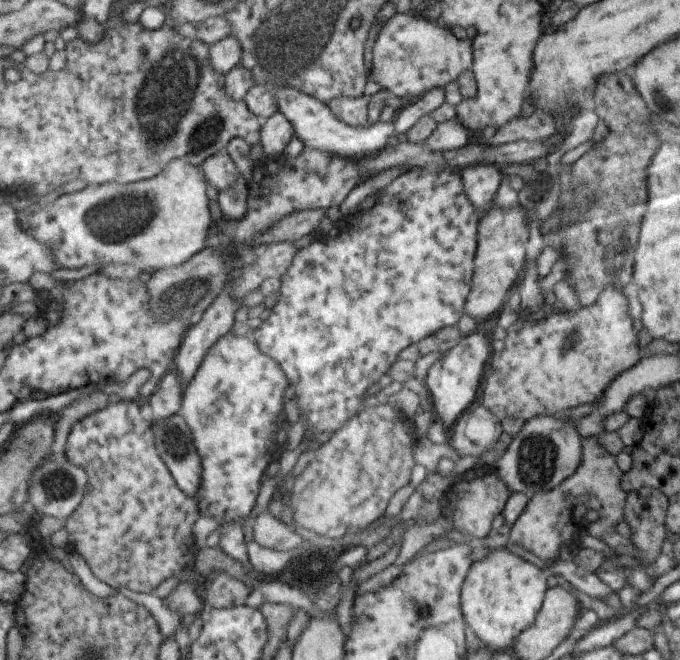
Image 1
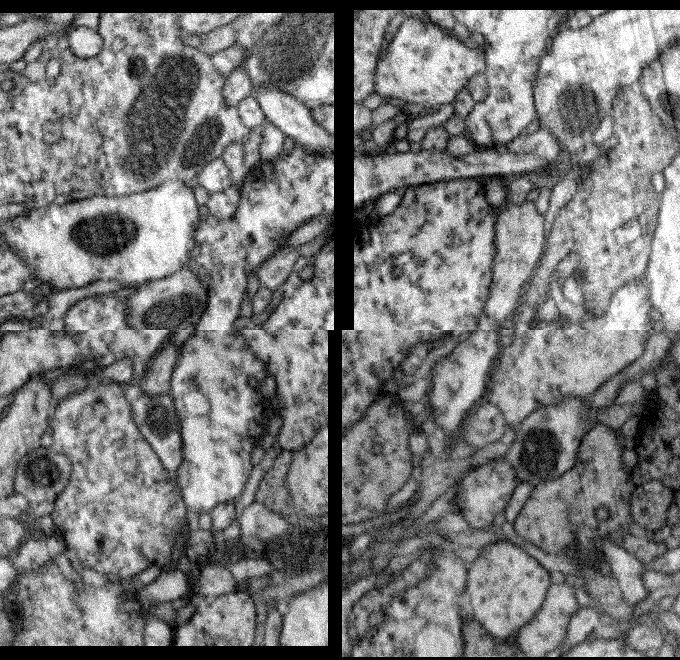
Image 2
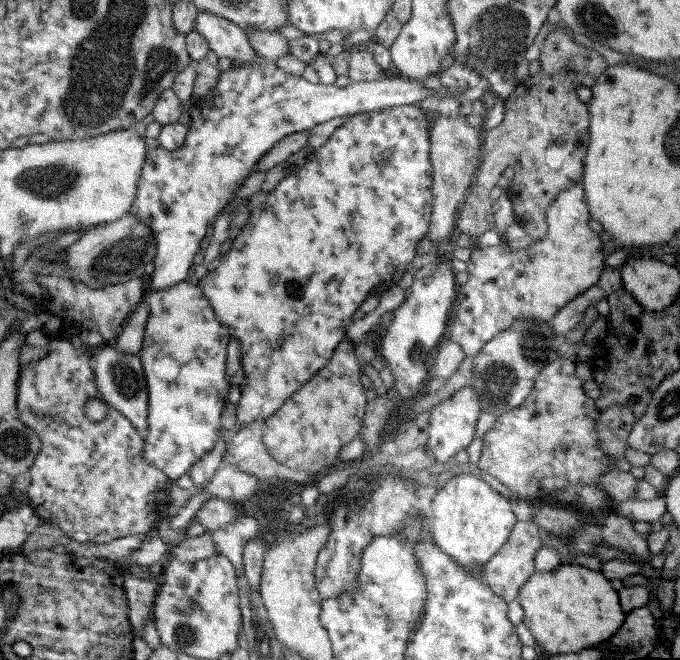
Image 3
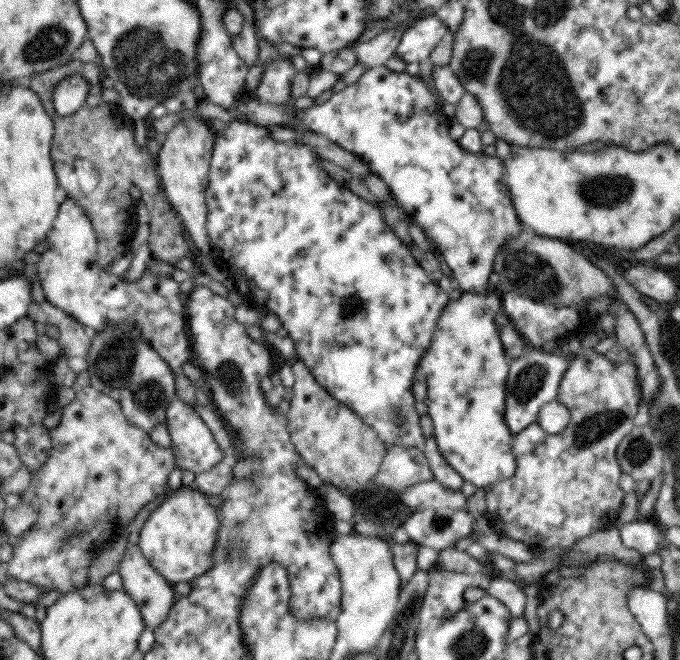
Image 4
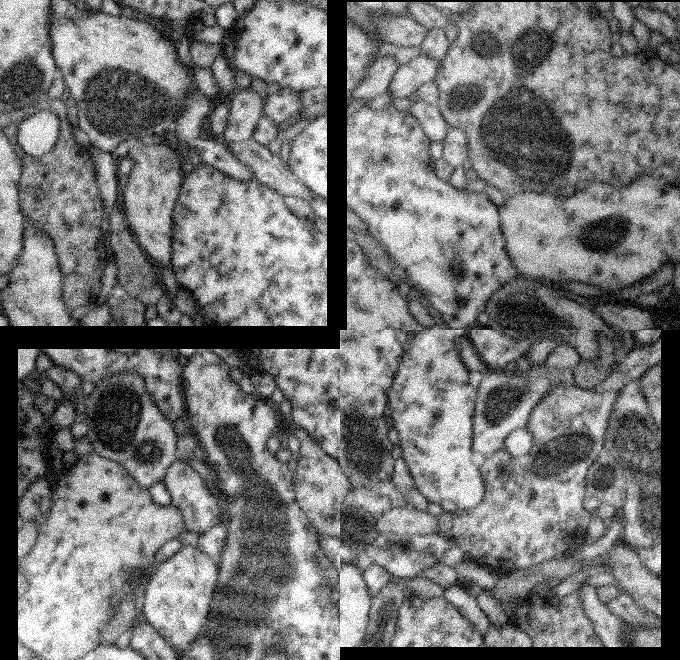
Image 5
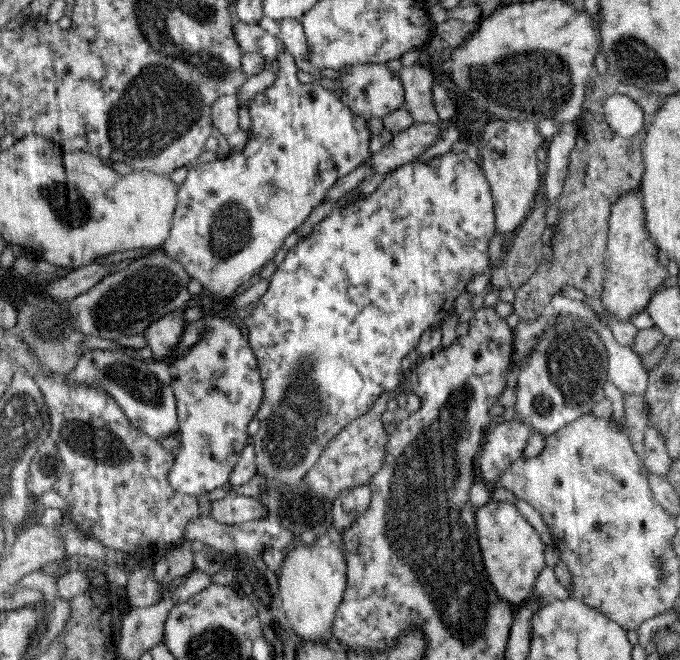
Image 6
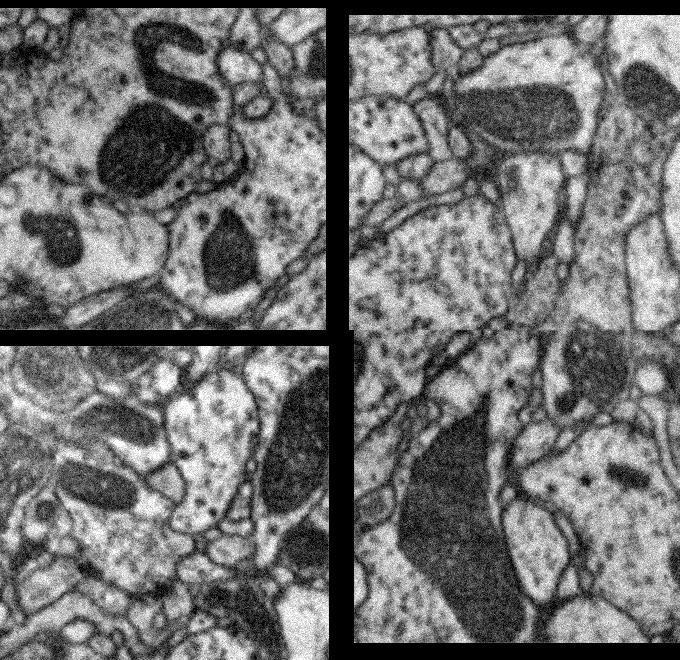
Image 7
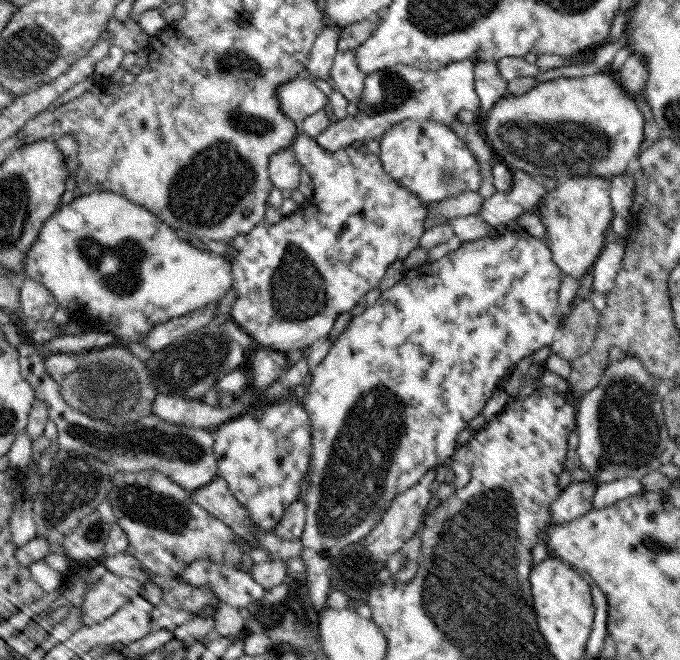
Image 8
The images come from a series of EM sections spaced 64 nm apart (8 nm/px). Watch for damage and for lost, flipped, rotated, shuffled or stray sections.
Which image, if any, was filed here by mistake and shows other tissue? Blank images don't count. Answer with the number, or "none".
none

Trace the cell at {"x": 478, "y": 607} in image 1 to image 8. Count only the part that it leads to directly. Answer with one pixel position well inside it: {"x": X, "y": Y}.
{"x": 562, "y": 601}

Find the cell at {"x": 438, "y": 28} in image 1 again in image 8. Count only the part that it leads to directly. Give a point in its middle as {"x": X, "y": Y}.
{"x": 402, "y": 93}

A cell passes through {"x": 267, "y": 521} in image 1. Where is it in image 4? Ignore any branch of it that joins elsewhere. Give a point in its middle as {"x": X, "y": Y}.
{"x": 429, "y": 494}

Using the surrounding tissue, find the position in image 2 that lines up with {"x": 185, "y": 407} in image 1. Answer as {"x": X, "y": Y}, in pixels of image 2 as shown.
{"x": 172, "y": 393}

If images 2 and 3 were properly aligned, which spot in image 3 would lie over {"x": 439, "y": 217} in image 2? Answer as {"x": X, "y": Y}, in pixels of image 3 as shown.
{"x": 371, "y": 147}

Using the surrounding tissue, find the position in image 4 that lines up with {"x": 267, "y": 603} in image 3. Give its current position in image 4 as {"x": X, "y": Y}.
{"x": 392, "y": 617}

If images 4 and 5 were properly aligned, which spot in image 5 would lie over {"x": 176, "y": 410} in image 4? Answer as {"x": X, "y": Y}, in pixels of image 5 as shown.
{"x": 180, "y": 474}

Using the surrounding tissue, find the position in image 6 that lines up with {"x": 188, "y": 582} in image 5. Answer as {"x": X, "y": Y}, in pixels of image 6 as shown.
{"x": 499, "y": 540}

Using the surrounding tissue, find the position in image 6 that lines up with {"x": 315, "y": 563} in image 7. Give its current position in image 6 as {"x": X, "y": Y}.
{"x": 316, "y": 522}

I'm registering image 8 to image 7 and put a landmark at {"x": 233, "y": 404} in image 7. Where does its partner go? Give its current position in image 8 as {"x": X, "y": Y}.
{"x": 289, "y": 428}

